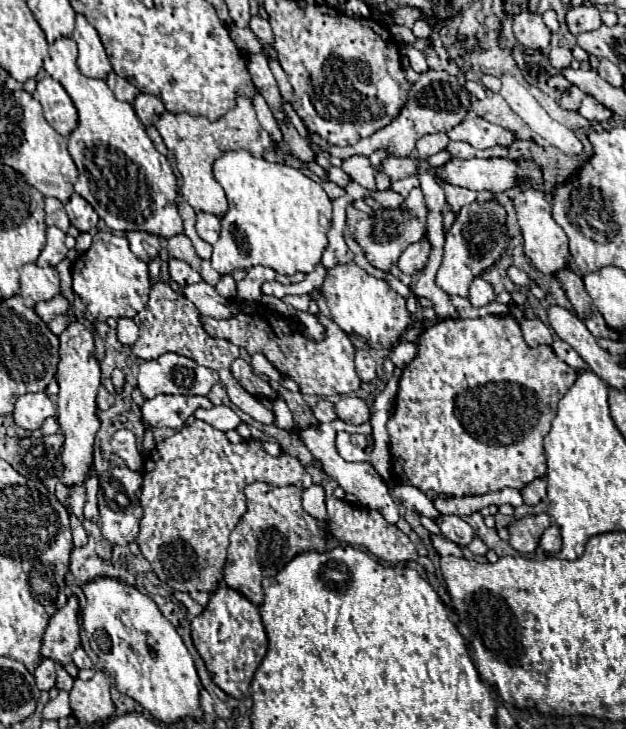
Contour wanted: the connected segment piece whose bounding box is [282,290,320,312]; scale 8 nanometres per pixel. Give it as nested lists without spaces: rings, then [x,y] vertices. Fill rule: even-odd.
[[[314,290],[314,292],[310,292],[310,294],[304,294],[304,296],[284,296],[282,300],[286,302],[286,304],[290,304],[290,306],[294,306],[296,310],[308,310],[308,304],[310,304],[310,300],[316,300],[320,296],[320,290]]]

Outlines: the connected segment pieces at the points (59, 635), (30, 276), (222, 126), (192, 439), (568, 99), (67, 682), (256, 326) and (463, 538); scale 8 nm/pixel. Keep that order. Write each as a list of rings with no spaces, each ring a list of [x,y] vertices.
[[[70,596],[46,626],[42,656],[62,664],[72,664],[72,652],[76,650],[78,644],[80,644],[78,598]]]
[[[26,264],[20,270],[20,296],[26,306],[34,306],[40,300],[50,300],[56,294],[60,294],[60,278],[56,268]]]
[[[238,96],[236,108],[226,112],[220,120],[210,122],[202,116],[190,116],[190,114],[170,114],[164,112],[160,120],[156,122],[156,130],[160,132],[164,144],[168,150],[174,152],[176,168],[182,174],[182,186],[180,194],[182,198],[196,210],[196,212],[208,212],[214,216],[224,216],[228,202],[222,186],[214,180],[212,164],[222,152],[246,148],[254,156],[264,156],[264,152],[274,146],[268,132],[260,126],[254,106],[248,98]]]
[[[196,420],[190,426],[184,426],[172,438],[166,438],[156,446],[156,452],[148,456],[144,462],[144,484],[140,506],[144,516],[140,520],[138,546],[144,558],[150,562],[156,576],[166,582],[170,588],[180,592],[212,592],[214,586],[222,580],[222,566],[226,562],[228,536],[238,524],[240,516],[246,512],[246,496],[244,488],[252,482],[268,482],[274,486],[296,486],[308,488],[312,486],[312,476],[306,468],[292,458],[290,454],[270,456],[266,454],[258,442],[232,444],[224,432],[214,430],[210,424]]]
[[[570,86],[570,88],[562,94],[562,98],[560,98],[560,106],[562,106],[564,110],[572,110],[572,112],[576,112],[576,110],[580,108],[584,96],[586,96],[586,94],[584,94],[580,88]]]
[[[58,664],[56,672],[58,672],[56,688],[58,688],[58,690],[64,690],[64,692],[70,692],[70,690],[72,690],[72,682],[74,682],[74,678],[64,670],[64,666],[62,666],[62,664]]]
[[[260,304],[256,314],[238,314],[228,320],[214,320],[202,318],[206,332],[214,338],[226,338],[240,348],[246,348],[250,354],[264,354],[274,368],[278,368],[284,376],[298,382],[302,394],[318,394],[318,396],[332,396],[332,394],[350,394],[360,388],[360,378],[354,370],[354,346],[350,344],[346,332],[338,328],[330,318],[318,314],[318,320],[326,326],[326,338],[322,342],[312,342],[304,338],[292,324],[290,318],[280,316],[276,310]]]
[[[440,514],[440,516],[434,518],[434,522],[438,524],[442,536],[452,540],[452,542],[456,542],[458,546],[468,546],[470,540],[474,538],[474,530],[460,516]]]

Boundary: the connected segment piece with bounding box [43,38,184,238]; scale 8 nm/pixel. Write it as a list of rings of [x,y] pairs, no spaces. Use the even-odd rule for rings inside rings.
[[[62,38],[50,44],[48,54],[50,58],[44,62],[43,68],[64,86],[80,116],[78,128],[68,138],[68,152],[80,172],[74,190],[92,204],[98,216],[112,230],[140,230],[164,238],[182,234],[184,224],[176,206],[176,176],[166,156],[154,148],[132,104],[116,100],[104,80],[80,74],[76,66],[78,48],[74,40]]]

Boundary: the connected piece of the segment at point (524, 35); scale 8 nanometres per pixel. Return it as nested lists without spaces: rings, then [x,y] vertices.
[[[520,10],[518,14],[514,14],[512,30],[514,30],[514,36],[516,36],[520,46],[532,48],[532,50],[540,50],[540,52],[548,50],[550,30],[546,28],[546,24],[544,24],[540,14],[534,14],[534,12],[528,12],[528,10]]]

